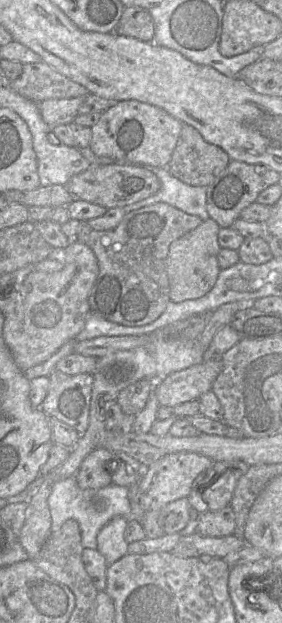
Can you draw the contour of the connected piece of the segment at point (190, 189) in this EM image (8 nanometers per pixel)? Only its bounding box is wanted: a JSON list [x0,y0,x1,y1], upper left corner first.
[124,166,210,221]

